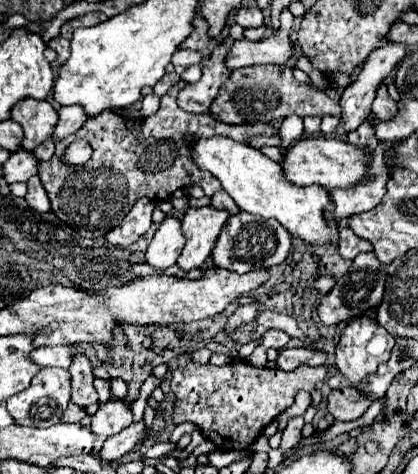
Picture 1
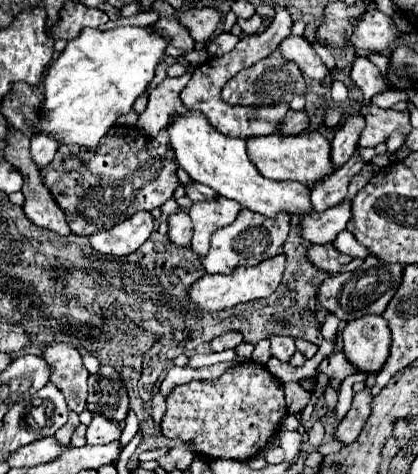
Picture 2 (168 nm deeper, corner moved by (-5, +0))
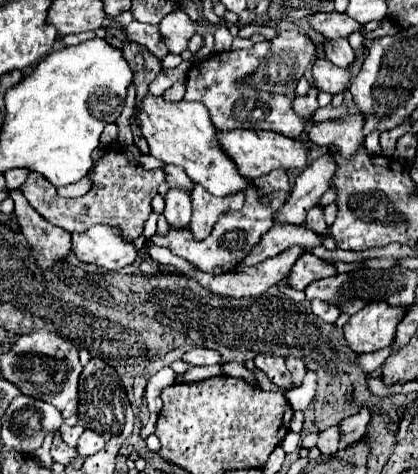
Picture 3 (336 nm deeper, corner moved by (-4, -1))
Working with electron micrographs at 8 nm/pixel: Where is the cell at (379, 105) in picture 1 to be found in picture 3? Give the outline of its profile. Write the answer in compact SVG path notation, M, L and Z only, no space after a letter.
M338 38L338 40L326 40L324 42L324 58L334 62L336 66L346 68L348 64L354 62L354 50L348 44L346 38Z

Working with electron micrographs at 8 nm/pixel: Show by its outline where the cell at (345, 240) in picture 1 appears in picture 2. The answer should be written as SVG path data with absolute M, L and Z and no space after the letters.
M333 243L327 245L311 245L309 249L309 259L323 271L337 273L345 263L349 263L353 257L347 253L341 253L333 247Z

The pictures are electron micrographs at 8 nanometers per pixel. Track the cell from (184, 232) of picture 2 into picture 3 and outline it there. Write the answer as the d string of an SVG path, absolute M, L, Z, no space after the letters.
M170 188L168 194L164 196L164 216L172 228L186 228L192 216L192 206L190 206L190 192L188 190L176 190Z

